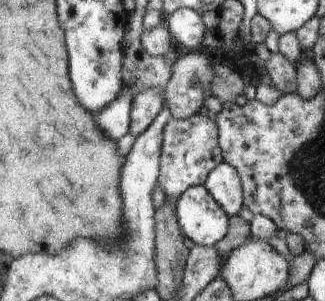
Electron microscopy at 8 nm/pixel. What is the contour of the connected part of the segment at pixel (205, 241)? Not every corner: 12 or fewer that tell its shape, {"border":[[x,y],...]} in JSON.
{"border":[[206,184],[179,197],[176,215],[195,245],[216,245],[230,215]]}

